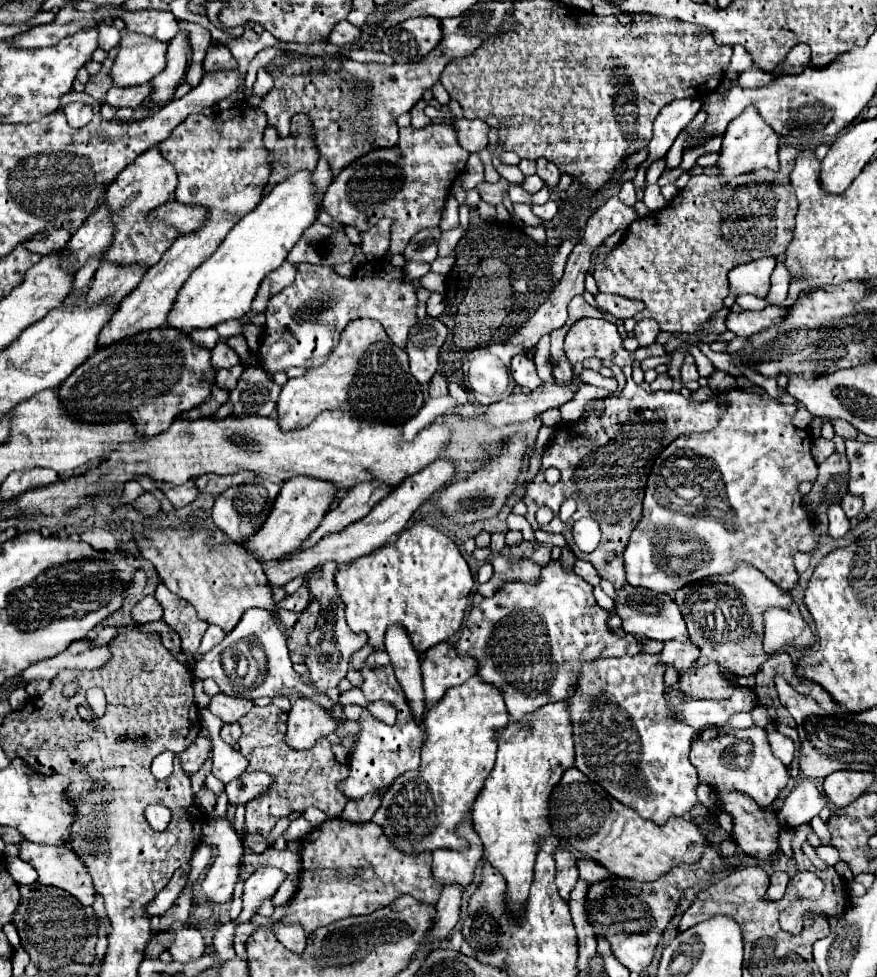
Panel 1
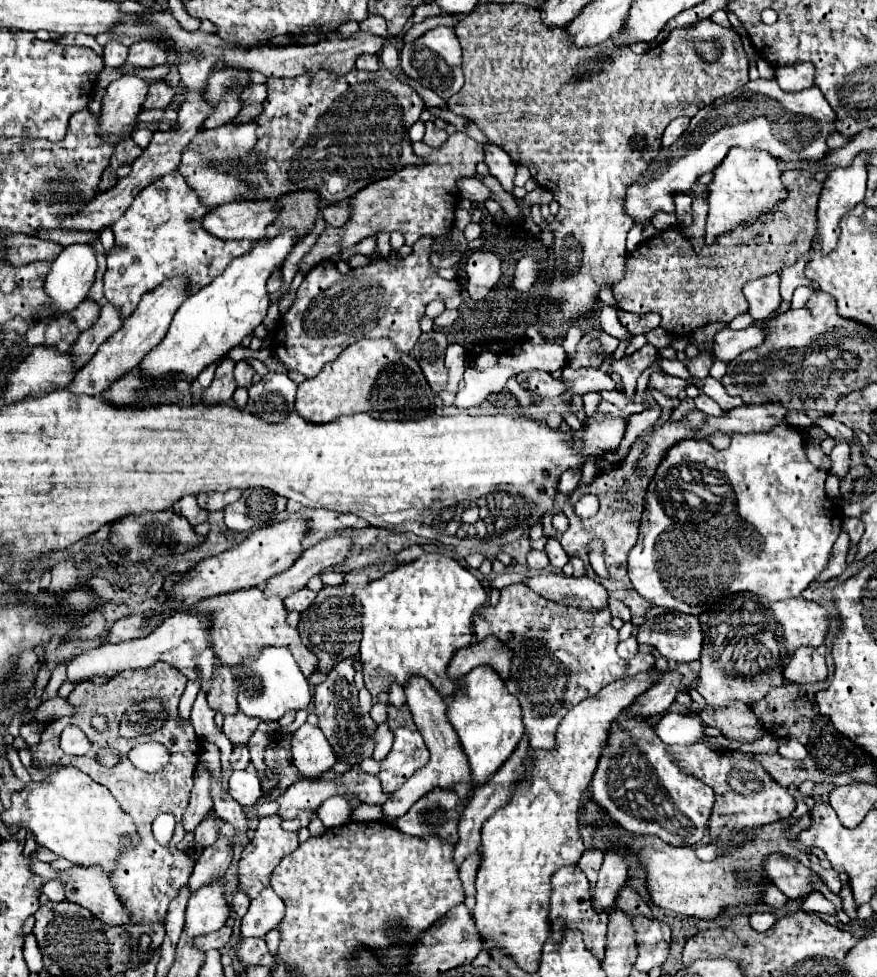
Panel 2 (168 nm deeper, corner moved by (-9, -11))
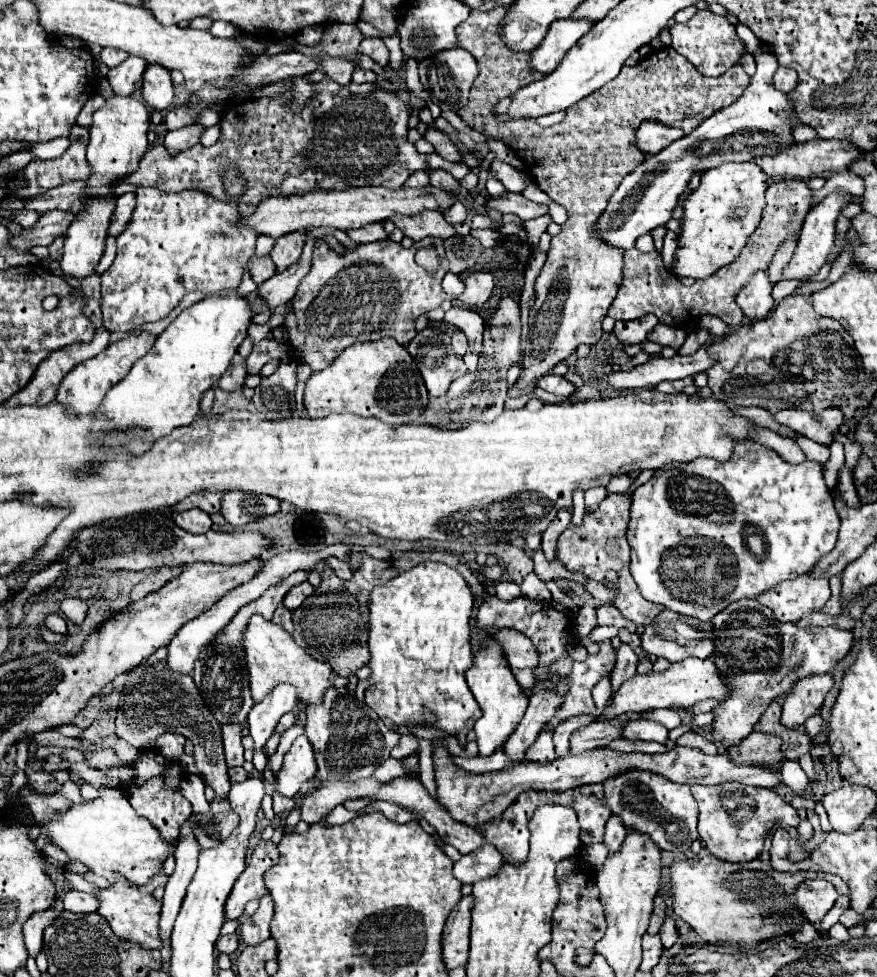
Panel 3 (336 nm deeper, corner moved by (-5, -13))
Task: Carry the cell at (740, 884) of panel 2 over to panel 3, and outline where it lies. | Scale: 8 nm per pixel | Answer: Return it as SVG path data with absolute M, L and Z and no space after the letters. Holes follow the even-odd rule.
M765 845L765 849L763 849L763 853L761 853L757 859L753 859L753 861L745 861L745 863L727 863L727 861L719 861L719 859L713 857L713 855L707 855L707 857L701 857L701 859L697 859L697 861L693 861L693 859L675 859L675 861L671 863L669 871L671 871L673 915L677 915L677 917L681 917L685 923L689 923L689 925L701 935L701 939L703 939L705 943L737 943L737 945L741 945L741 947L751 947L751 945L757 945L759 941L769 939L769 937L775 937L775 935L789 935L789 933L795 933L795 931L799 929L799 917L801 917L801 915L799 915L799 911L797 911L795 903L793 903L793 891L783 891L783 879L827 879L827 881L831 881L831 883L837 887L839 893L847 893L845 881L841 881L837 875L831 875L831 873L815 873L815 871L779 873L779 871L775 871L775 869L771 867L771 863L769 863L769 847L767 847L767 845Z

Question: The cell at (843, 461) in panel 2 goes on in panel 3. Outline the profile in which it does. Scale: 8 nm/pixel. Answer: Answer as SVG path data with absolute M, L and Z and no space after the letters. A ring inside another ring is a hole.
M843 467L839 471L839 485L837 485L837 491L841 495L841 499L845 501L847 507L861 507L861 501L855 493L855 485L853 485L853 479L851 479L851 471L847 467Z

